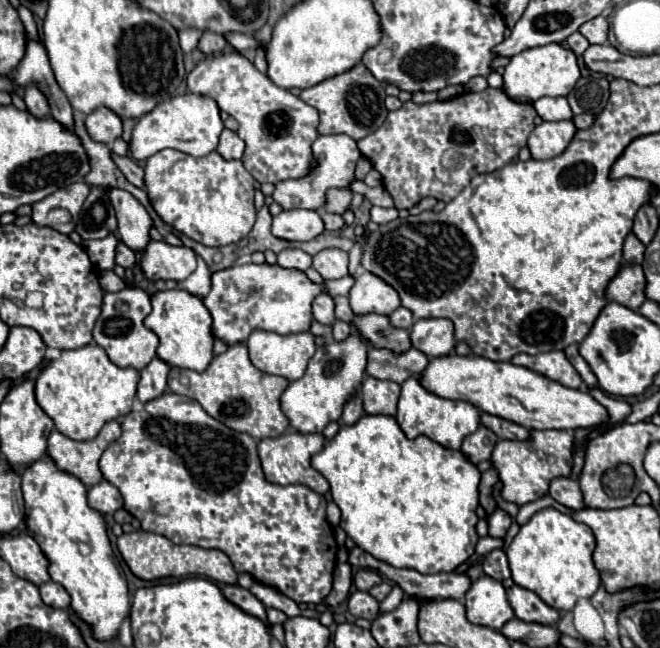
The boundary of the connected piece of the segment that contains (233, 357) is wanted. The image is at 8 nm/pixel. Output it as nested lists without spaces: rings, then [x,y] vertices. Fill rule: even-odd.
[[[245,344],[229,346],[227,352],[213,358],[211,366],[205,372],[181,368],[171,368],[169,372],[169,388],[175,394],[197,400],[209,416],[213,416],[215,420],[219,420],[235,432],[245,432],[253,436],[255,440],[277,438],[287,432],[289,418],[283,414],[279,406],[279,398],[287,386],[287,378],[265,374],[253,366],[247,358]]]

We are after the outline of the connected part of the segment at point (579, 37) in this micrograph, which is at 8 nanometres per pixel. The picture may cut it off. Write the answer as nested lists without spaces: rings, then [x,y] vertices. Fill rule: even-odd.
[[[575,32],[575,34],[571,34],[571,36],[567,38],[567,46],[569,46],[575,54],[583,54],[583,52],[589,48],[589,42],[587,42],[587,38],[585,38],[583,34]]]

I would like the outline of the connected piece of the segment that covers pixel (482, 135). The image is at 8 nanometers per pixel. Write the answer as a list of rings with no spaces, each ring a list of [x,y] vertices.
[[[485,88],[483,92],[465,92],[457,98],[429,104],[405,102],[399,110],[389,112],[383,126],[357,142],[361,154],[381,174],[383,186],[393,196],[395,208],[413,208],[425,196],[451,202],[477,174],[489,174],[509,164],[527,144],[529,132],[535,128],[537,112],[529,102],[511,100],[503,88]]]

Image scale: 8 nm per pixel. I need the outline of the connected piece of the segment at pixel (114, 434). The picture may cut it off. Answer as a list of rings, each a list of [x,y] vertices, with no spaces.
[[[117,420],[107,422],[103,430],[97,434],[97,438],[85,442],[71,440],[61,432],[53,430],[49,436],[47,452],[55,460],[57,468],[77,476],[85,486],[95,486],[103,480],[103,474],[99,470],[99,458],[119,436],[121,424]]]

